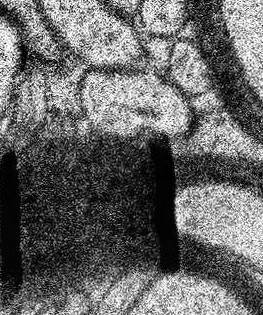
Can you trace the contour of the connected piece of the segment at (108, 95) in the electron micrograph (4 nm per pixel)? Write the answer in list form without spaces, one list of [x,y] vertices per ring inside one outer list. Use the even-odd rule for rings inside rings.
[[[90,69],[84,84],[84,108],[87,118],[102,123],[109,139],[136,142],[141,134],[180,134],[186,130],[188,120],[196,120],[191,99],[163,73],[154,70]]]

